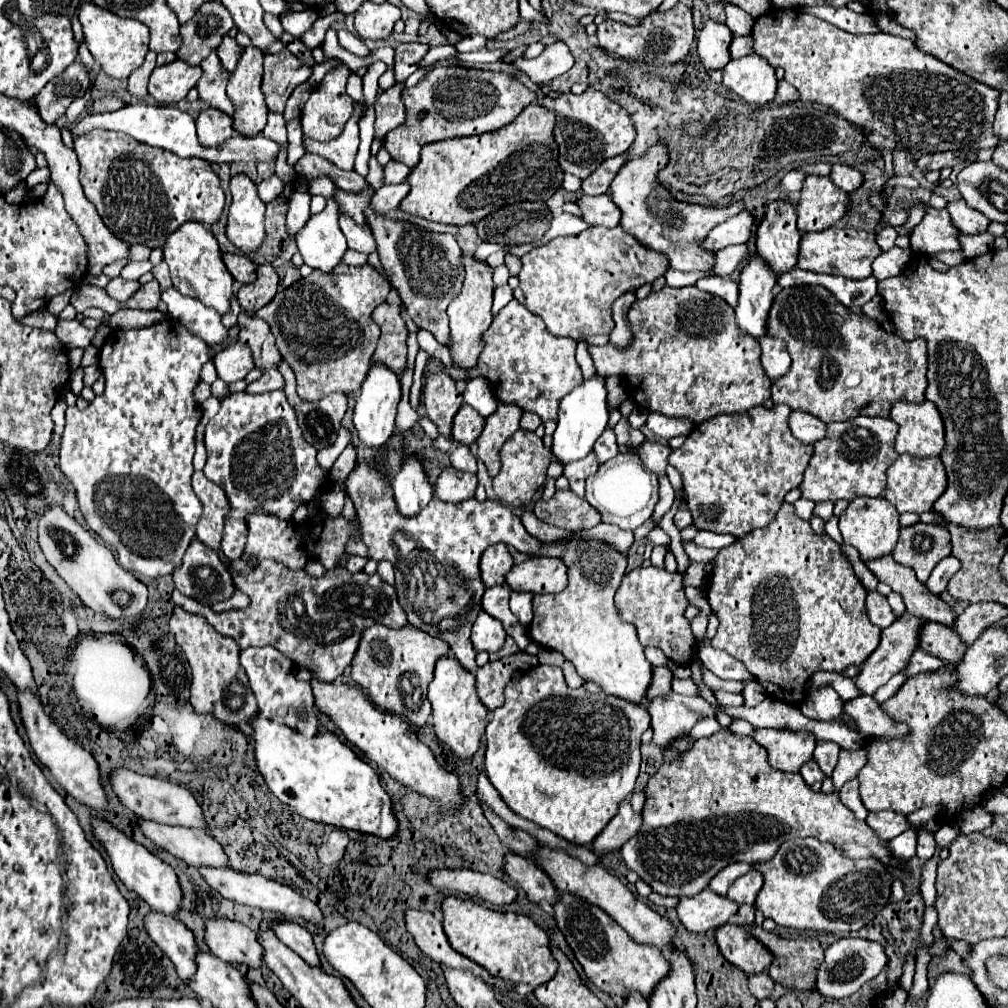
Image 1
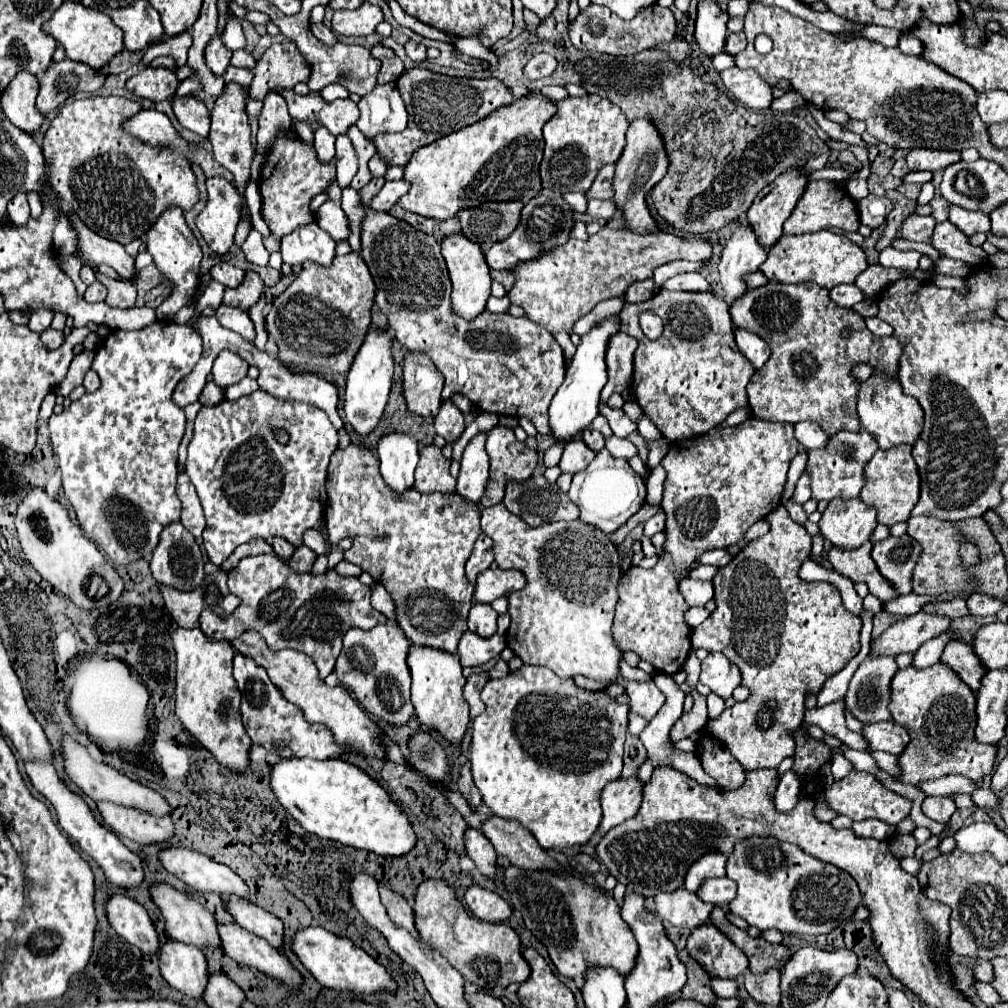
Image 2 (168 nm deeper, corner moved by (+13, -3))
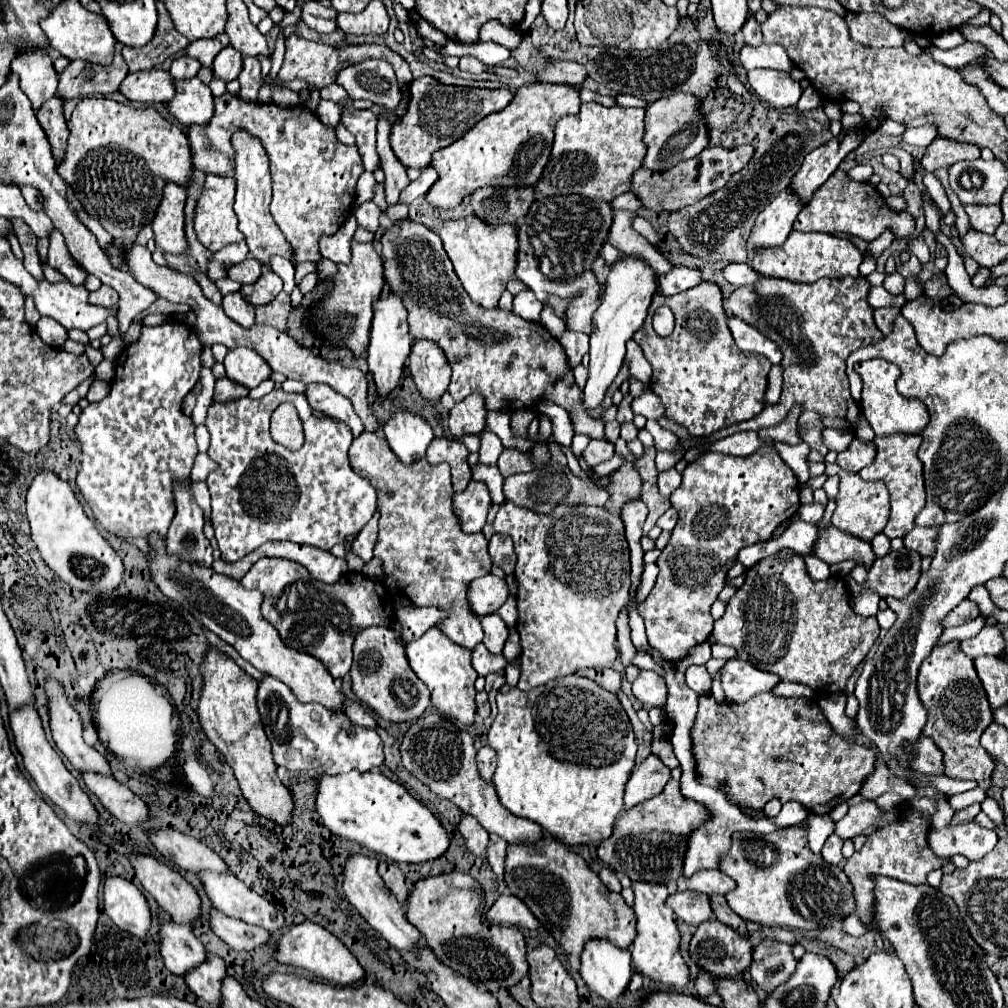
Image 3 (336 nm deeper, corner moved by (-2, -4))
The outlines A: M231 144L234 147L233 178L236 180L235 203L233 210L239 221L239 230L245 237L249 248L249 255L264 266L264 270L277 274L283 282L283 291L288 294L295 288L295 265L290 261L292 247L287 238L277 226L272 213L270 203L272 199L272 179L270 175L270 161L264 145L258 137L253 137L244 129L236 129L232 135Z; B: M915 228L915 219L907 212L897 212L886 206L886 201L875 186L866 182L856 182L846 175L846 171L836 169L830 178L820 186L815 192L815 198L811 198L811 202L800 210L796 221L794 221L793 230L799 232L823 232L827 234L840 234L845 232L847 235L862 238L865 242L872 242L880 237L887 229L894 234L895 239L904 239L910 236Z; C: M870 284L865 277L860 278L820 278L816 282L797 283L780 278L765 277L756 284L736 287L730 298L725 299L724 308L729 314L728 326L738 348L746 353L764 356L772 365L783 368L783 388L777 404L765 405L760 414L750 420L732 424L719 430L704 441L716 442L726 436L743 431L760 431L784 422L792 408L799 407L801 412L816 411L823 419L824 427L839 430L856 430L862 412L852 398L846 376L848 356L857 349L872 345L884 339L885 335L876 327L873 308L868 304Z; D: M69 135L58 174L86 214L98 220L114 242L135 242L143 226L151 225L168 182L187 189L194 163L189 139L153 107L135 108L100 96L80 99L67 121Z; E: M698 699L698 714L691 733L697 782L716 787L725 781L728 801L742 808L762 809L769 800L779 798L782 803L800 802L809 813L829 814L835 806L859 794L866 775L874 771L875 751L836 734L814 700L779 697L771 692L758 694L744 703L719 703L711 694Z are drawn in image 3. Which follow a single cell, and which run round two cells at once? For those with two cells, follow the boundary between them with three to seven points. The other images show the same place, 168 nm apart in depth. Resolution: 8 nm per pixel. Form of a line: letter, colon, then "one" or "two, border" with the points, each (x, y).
A: two, border (289, 260), (286, 257), (275, 255), (264, 266)
B: one
C: two, border (729, 315), (740, 317), (769, 337), (782, 354), (781, 364)
D: one
E: one

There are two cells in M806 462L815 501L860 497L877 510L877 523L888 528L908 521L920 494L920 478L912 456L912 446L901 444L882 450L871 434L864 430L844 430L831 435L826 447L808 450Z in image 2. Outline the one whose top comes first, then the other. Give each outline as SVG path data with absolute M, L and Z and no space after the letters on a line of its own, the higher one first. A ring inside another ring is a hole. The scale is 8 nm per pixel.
M864 430L841 431L831 435L826 447L808 450L806 470L810 474L812 498L815 501L832 501L836 497L854 499L860 497L864 485L864 467L877 452L878 446L871 434Z
M901 444L891 449L878 448L864 467L860 499L877 510L877 523L888 528L908 521L920 494L920 478L912 456L912 446Z

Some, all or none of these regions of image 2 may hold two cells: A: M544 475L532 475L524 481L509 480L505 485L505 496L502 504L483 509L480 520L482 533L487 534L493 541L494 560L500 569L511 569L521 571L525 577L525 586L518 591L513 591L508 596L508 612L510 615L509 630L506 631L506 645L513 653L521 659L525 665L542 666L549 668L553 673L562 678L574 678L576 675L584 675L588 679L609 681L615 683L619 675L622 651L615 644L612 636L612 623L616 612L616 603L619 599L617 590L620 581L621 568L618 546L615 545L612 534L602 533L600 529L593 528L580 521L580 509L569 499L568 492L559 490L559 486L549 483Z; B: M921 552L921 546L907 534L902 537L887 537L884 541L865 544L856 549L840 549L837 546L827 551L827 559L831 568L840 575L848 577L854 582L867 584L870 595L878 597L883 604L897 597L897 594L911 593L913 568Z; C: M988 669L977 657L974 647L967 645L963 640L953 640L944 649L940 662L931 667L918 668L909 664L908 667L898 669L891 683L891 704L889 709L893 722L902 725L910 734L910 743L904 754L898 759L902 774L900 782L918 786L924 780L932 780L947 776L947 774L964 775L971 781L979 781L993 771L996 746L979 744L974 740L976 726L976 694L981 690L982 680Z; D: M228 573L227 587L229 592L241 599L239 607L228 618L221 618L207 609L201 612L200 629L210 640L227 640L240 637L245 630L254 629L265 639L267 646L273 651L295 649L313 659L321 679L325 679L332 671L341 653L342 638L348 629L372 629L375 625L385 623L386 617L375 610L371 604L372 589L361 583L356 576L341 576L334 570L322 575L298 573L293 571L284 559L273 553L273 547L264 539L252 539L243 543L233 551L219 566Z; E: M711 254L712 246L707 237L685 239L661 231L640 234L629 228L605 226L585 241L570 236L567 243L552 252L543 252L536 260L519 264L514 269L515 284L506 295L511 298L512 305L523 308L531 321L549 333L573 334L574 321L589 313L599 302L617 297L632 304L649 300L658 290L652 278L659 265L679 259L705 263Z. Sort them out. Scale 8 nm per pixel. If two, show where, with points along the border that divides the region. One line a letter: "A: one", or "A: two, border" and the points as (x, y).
A: two, border (502, 504), (533, 526), (546, 521), (569, 521), (577, 518)
B: two, border (873, 544), (870, 557), (877, 571), (891, 585), (896, 594)
C: two, border (940, 662), (946, 664), (975, 694)
D: two, border (276, 557), (266, 553), (249, 554), (244, 556), (227, 572)
E: two, border (651, 278), (635, 280), (624, 291), (622, 296)

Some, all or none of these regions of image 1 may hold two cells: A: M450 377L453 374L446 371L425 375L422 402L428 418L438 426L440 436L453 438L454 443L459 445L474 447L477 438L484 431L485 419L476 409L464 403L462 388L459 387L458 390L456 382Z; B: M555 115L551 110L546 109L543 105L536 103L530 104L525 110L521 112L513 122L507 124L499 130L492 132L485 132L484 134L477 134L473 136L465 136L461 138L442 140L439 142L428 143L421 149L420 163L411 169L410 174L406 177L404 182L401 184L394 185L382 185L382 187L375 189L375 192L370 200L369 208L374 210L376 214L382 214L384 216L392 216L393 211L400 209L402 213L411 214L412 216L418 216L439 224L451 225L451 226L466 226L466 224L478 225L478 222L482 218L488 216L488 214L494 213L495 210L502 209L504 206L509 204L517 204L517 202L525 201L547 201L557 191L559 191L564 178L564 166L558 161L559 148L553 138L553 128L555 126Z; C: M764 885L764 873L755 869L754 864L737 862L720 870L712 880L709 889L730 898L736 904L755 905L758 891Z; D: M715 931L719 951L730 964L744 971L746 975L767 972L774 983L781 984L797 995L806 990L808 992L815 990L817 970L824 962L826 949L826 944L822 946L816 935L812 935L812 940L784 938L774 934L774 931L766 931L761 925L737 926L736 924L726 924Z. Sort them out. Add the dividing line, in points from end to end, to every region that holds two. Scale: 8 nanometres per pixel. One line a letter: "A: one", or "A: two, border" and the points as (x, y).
A: two, border (463, 402), (452, 421), (452, 437)
B: two, border (405, 181), (409, 189), (399, 202), (399, 208)
C: two, border (754, 869), (750, 869), (740, 875), (729, 886), (726, 892), (727, 896)
D: two, border (747, 926), (747, 929), (772, 955), (767, 971)

